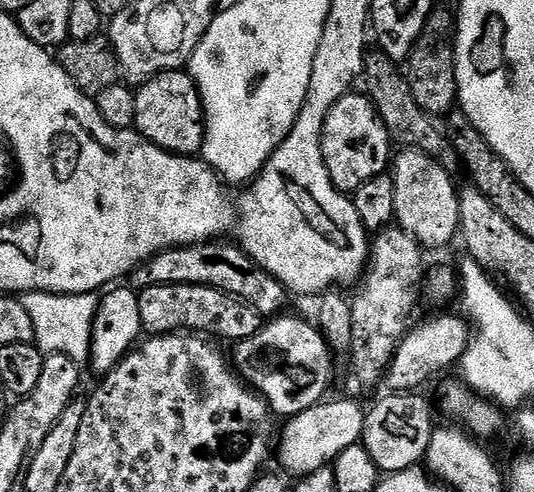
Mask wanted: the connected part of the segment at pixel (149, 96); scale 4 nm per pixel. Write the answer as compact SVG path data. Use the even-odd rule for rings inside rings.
M175 70L151 76L135 91L134 97L134 128L145 140L169 152L177 152L180 156L201 153L202 139L206 136L206 110L202 106L202 95L189 71Z

